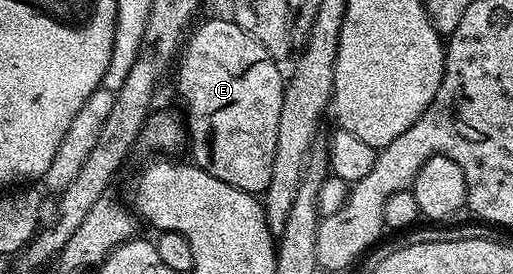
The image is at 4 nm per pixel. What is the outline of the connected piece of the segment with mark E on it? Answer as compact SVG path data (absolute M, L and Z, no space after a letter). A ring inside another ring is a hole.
M231 17L224 18L208 18L200 27L193 29L187 35L186 41L183 43L182 49L178 54L178 64L180 67L176 70L176 90L180 93L180 98L184 101L183 117L186 119L186 138L192 142L191 161L195 165L200 166L206 172L210 172L210 176L218 176L218 180L222 180L226 184L230 184L234 188L242 188L242 192L263 195L266 184L270 184L270 172L274 168L274 144L278 144L278 115L282 112L282 96L284 95L285 75L280 75L277 59L270 56L270 52L266 52L266 48L262 48L262 44L258 44L258 40L254 40L254 36L250 36L242 28L238 28L238 24L232 21Z

